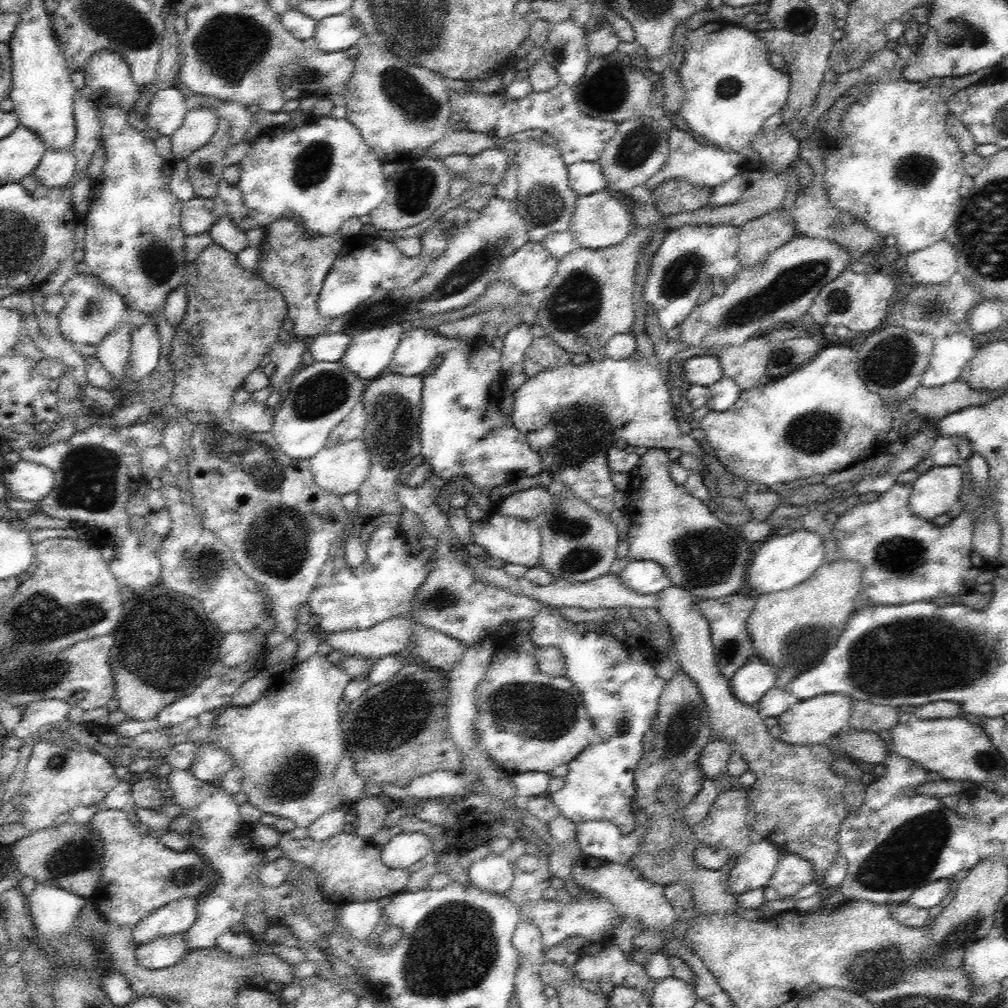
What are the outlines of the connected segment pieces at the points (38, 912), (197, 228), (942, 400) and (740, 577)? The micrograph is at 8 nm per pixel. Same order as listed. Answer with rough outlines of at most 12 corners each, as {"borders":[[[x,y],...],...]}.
{"borders":[[[36,884],[27,906],[54,944],[70,934],[84,900]],[[213,198],[183,203],[180,226],[187,236],[210,231],[228,215]],[[968,381],[918,386],[900,406],[910,414],[944,418],[992,400]],[[666,449],[629,473],[628,560],[698,599],[744,586],[750,548],[678,486]]]}

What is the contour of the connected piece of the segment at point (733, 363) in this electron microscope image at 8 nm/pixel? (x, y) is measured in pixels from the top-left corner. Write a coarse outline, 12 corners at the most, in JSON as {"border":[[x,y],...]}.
{"border":[[766,335],[718,348],[722,376],[741,391],[766,376]]}

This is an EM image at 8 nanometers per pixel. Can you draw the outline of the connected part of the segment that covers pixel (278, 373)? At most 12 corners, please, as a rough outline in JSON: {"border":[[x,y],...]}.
{"border":[[276,340],[268,350],[275,373],[269,386],[280,390],[300,363],[309,340]]}

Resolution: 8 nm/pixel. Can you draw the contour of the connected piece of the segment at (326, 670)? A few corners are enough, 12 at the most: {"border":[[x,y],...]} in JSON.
{"border":[[312,654],[213,722],[248,803],[309,827],[345,804],[338,702]]}

